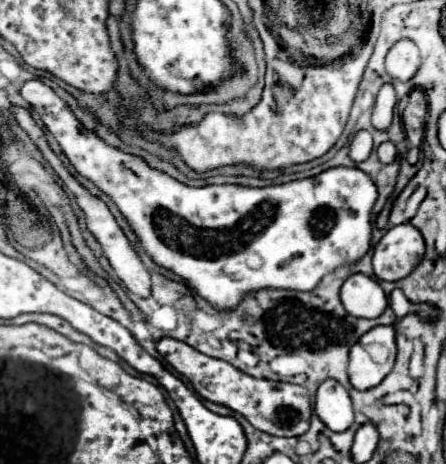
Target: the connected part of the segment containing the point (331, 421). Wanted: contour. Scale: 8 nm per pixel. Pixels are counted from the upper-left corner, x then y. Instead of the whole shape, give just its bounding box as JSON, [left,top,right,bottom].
[315,379,353,431]

